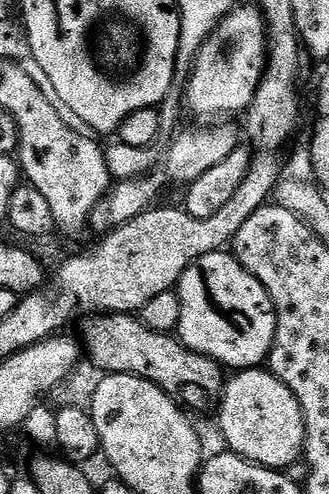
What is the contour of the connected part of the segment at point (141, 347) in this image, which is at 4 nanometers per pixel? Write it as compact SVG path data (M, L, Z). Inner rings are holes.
M95 313L88 319L91 320L83 327L81 347L86 358L87 355L91 358L92 365L100 367L100 372L109 375L136 375L147 379L150 383L156 383L165 394L187 409L192 407L195 411L207 411L218 408L223 398L225 371L216 359L190 351L174 334L162 335L161 332L146 327L139 317L131 313Z

